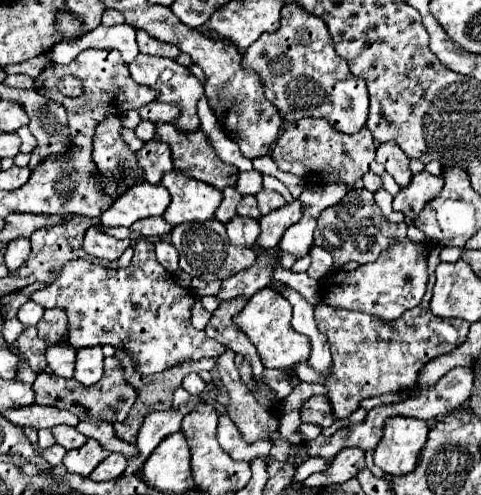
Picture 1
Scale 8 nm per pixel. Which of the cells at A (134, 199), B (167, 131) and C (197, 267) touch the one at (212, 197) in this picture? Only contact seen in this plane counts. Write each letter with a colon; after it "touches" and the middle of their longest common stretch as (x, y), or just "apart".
A: touches (170, 197)
B: touches (198, 179)
C: touches (193, 221)

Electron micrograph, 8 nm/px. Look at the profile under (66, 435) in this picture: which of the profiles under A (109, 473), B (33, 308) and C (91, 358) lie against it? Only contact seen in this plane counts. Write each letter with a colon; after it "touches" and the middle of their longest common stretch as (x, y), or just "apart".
A: apart
B: apart
C: apart

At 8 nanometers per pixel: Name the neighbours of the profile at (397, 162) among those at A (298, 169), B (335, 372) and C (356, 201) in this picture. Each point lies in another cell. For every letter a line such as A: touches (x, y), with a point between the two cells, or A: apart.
A: touches (377, 160)
B: apart
C: apart

